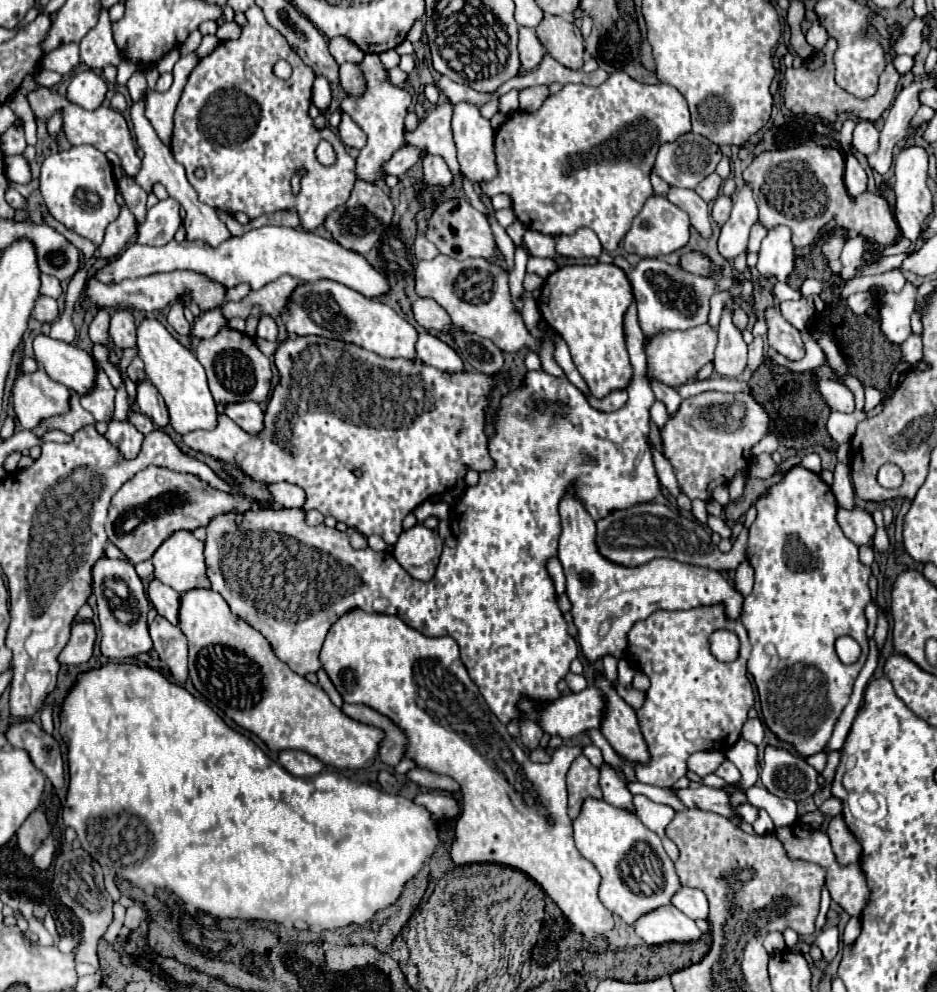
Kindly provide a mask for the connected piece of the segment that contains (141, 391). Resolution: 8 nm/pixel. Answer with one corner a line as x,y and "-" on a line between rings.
139,381
137,383
137,409
151,417
153,423
157,427
167,427
169,425
169,411
167,411
167,405
163,401
163,397
157,393
157,389
153,387
151,381

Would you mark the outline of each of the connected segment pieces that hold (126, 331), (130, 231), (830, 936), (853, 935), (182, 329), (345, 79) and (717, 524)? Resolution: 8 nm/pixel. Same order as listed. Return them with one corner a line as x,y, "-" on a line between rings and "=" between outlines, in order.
127,309
115,311
115,315
111,317
111,327
109,327
111,343
119,349
135,347
135,329
137,329
137,325
135,325
131,311
127,311
=
117,193
117,201
121,205
121,215
105,231
105,239
99,247
99,255
103,261
111,261
113,257
117,257
125,249
125,245
135,237
135,217
123,203
121,193
=
829,927
829,929
823,929
815,939
813,939
813,945
816,945
823,951
823,959
825,963
831,963
831,959
837,955
837,937
839,937
839,931
837,927
=
851,917
845,931
843,931
843,941
855,941
859,937
859,933
861,933
861,921
=
173,303
173,305
171,305
171,311
169,311
167,321
169,321
169,325
171,325
179,335
189,335
191,325
189,325
189,321
185,319
183,307
181,307
179,303
=
347,61
341,65
341,87
351,97
361,97
361,93
365,93
365,75
361,73
361,65
=
709,515
709,517
707,517
707,525
709,525
711,531
719,533
723,539
729,539
729,537
731,537
731,529
725,525
725,521
723,521
721,517
713,517
713,515

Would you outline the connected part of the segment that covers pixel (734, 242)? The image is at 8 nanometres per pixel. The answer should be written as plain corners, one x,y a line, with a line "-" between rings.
745,185
741,191
735,195
733,211
729,221
721,227
719,235
719,253
725,259
735,259
741,251
747,249
747,239
749,239
749,229
757,221
757,203
753,199
753,191
749,185

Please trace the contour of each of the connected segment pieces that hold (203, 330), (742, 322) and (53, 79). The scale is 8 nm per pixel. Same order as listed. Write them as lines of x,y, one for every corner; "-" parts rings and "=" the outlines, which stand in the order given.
209,311
209,313
203,313
195,325
193,325
193,331
191,331
191,337
197,337
197,339
205,339
205,337
213,337
217,335
223,327
225,327
227,319
221,315
221,311
=
729,303
727,305
731,311
733,311
733,323
737,325
737,329
745,329
747,327
747,323
749,323
749,315
747,315
747,311
741,307
741,303
=
41,68
35,73
34,78
38,84
46,87
52,87
61,82
62,75
57,72

